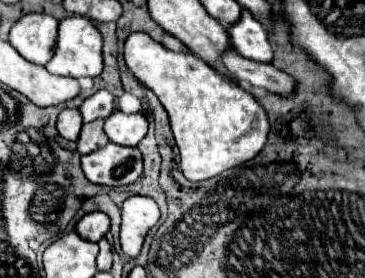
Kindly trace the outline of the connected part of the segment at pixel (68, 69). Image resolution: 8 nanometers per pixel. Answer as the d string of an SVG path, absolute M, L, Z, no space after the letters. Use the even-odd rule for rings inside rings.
M71 16L71 18L61 20L57 50L45 68L57 76L71 76L71 78L99 76L103 70L103 36L97 30L95 22L85 16Z

